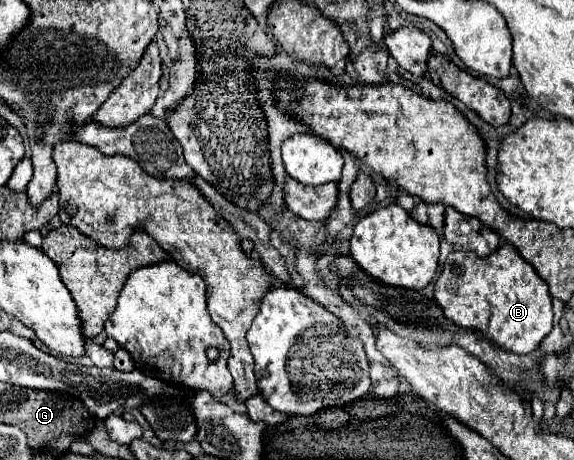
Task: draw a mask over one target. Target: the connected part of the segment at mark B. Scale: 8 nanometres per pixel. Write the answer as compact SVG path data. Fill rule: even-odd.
M510 243L500 245L484 259L472 251L452 251L436 279L434 301L454 325L470 329L494 347L516 355L532 353L552 331L552 297L548 285Z

